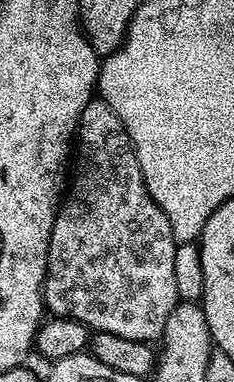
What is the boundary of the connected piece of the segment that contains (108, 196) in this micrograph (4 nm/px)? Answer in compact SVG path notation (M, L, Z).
M92 99L88 103L88 107L84 107L84 111L78 120L78 132L76 134L76 161L77 157L78 165L82 170L75 177L73 174L72 184L69 186L64 200L58 206L58 214L54 216L54 226L48 247L46 282L42 285L42 299L45 308L55 317L76 319L80 323L84 323L87 329L91 331L111 333L112 335L120 335L124 339L136 339L147 343L157 342L164 331L164 323L168 323L168 315L172 311L172 307L178 304L180 300L176 291L176 271L174 270L176 242L172 235L172 227L168 223L168 217L164 215L162 208L154 202L148 187L144 183L140 163L136 159L134 148L128 139L128 131L124 131L124 123L120 123L116 111L112 111L112 107L108 107L106 101Z

